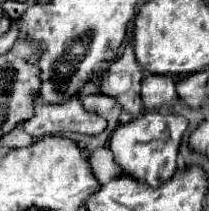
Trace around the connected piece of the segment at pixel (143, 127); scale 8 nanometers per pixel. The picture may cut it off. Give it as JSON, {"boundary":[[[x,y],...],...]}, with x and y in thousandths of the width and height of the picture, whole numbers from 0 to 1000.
{"boundary":[[[689,526],[660,564],[574,592],[526,659],[526,706],[545,725],[555,773],[574,782],[593,829],[622,829],[632,848],[699,867],[718,886],[766,886],[823,829],[842,820],[842,744],[852,744],[852,697],[871,668],[871,640],[890,621],[900,573],[852,545],[785,545],[756,526]]]}

